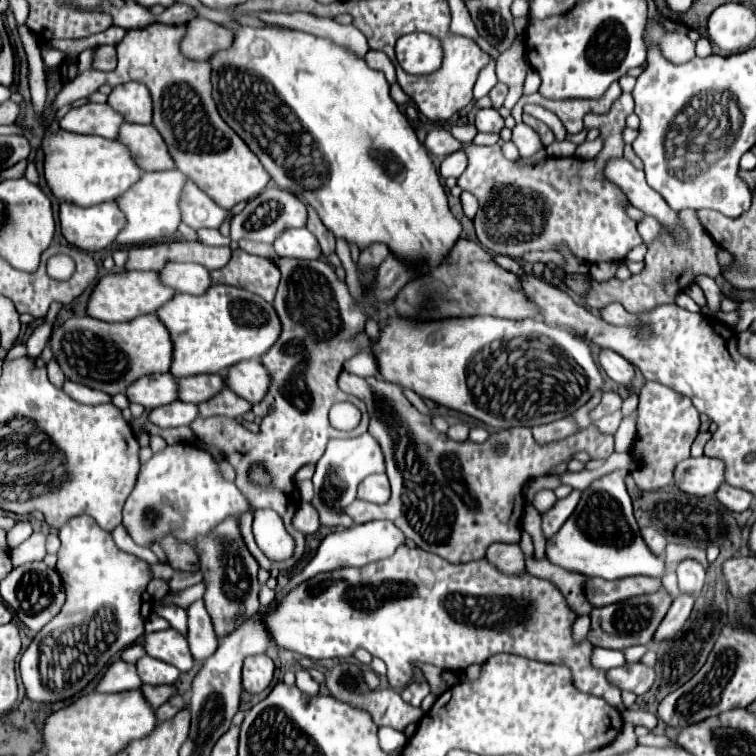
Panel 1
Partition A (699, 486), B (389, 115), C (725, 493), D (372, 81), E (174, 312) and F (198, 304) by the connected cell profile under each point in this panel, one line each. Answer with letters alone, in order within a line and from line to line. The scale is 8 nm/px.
A
B D
C
E F

